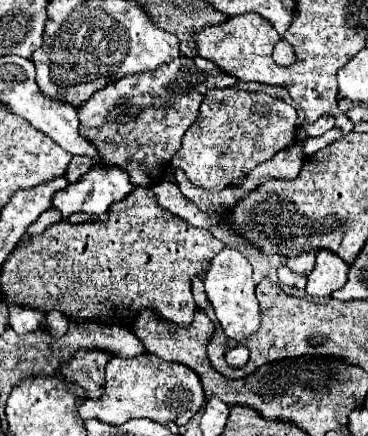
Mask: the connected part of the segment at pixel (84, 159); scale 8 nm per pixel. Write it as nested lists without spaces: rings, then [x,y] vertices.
[[[72,156],[72,162],[66,168],[66,180],[70,184],[78,182],[86,172],[90,172],[90,168],[92,168],[92,160],[88,156]]]

